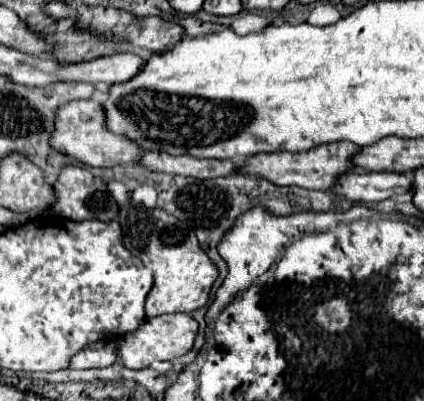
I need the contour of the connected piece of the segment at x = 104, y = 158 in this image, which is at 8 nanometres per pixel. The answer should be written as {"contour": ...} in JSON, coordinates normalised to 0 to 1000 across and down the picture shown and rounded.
{"contour":[[[175,249],[137,264],[127,319],[132,324],[118,339],[118,364],[132,379],[175,394],[193,414],[269,419],[278,409],[321,404],[330,379],[330,369],[316,354],[302,354],[302,344],[278,344],[274,334],[245,319],[245,274],[222,249]]]}

